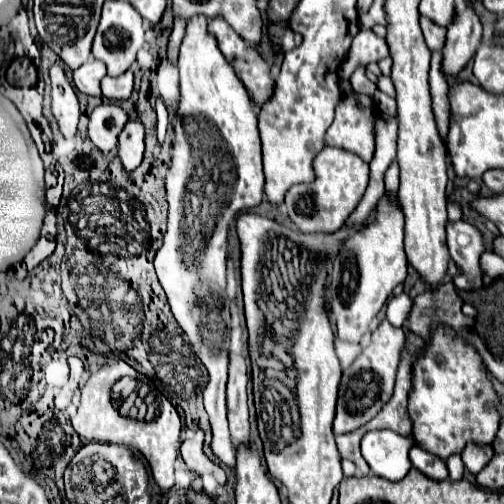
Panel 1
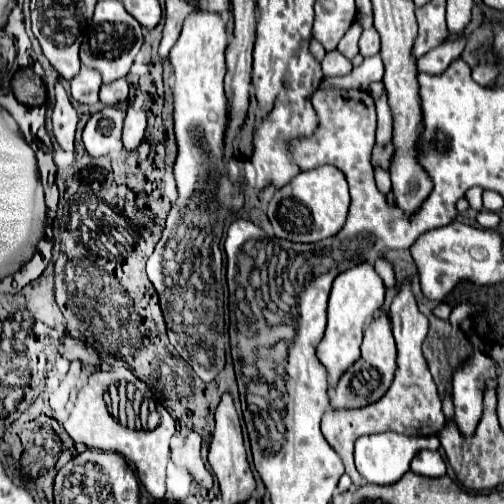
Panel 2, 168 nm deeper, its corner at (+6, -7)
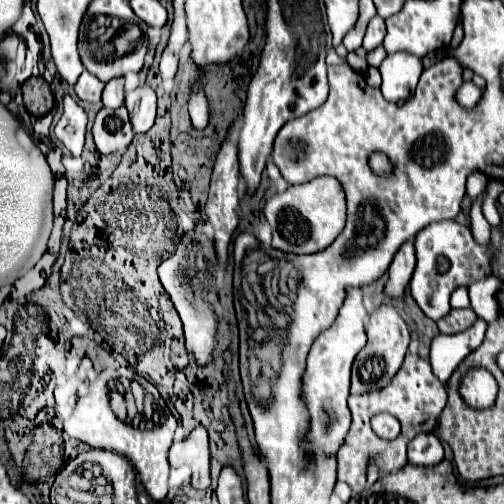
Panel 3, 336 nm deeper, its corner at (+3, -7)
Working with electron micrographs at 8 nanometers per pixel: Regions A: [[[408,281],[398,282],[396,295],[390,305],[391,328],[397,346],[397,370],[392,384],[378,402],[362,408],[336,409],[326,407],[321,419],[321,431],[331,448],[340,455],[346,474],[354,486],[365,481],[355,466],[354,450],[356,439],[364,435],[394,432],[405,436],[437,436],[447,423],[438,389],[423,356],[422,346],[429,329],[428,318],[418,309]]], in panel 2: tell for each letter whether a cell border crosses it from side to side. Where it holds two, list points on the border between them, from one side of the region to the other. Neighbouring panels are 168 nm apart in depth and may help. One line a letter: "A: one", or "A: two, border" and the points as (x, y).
A: one

